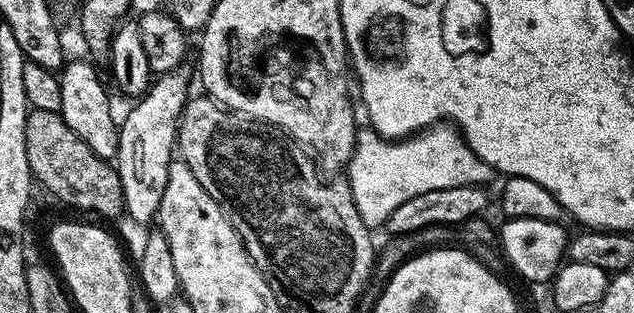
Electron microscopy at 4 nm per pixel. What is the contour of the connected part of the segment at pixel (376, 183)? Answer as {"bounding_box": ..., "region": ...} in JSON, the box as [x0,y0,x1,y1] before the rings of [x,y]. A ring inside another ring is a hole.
{"bounding_box":[345,124,493,228],"region":[[[436,124],[402,140],[388,140],[370,128],[360,129],[355,151],[345,167],[345,177],[351,184],[361,220],[367,227],[376,228],[387,223],[395,208],[401,208],[401,204],[413,200],[413,196],[421,196],[421,192],[483,186],[493,177],[493,171],[467,147],[467,141],[454,125]]]}

